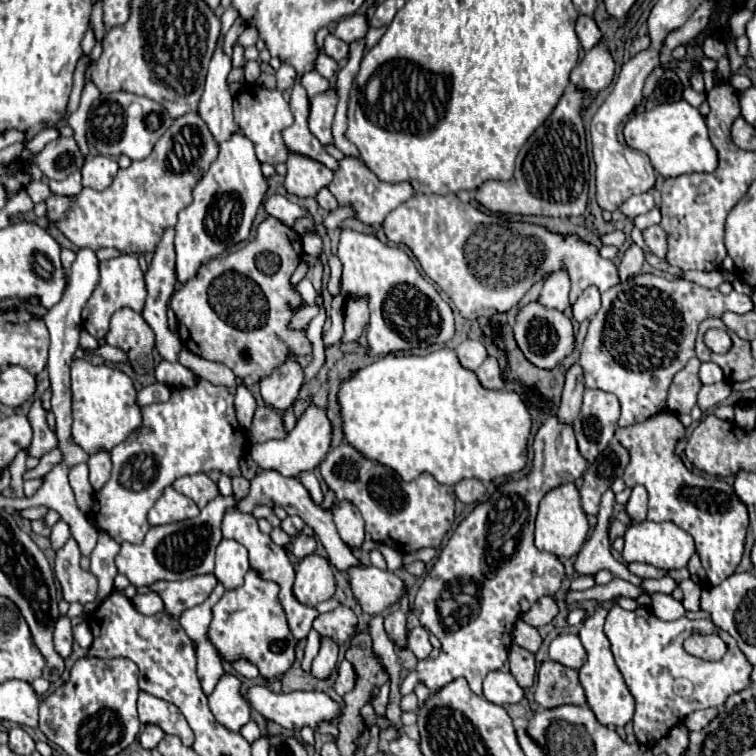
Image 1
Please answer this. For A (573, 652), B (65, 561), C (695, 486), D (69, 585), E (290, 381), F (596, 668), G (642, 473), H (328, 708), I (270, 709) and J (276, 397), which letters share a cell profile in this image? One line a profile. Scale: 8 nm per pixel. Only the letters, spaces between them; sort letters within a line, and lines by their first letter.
A
B D
C G
E J
F
H I

